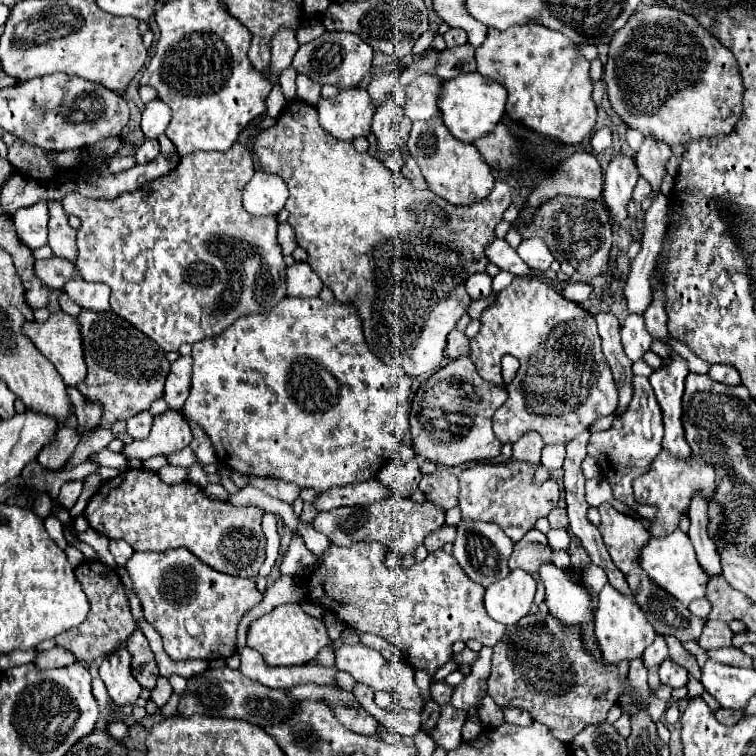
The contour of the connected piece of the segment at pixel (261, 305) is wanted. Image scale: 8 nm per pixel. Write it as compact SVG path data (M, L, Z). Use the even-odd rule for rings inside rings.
M235 142L235 146L231 146L227 152L195 152L195 154L187 154L179 160L177 168L171 170L169 174L165 174L163 178L157 178L153 182L147 182L143 188L135 190L135 192L127 192L121 194L115 200L91 200L85 198L81 194L67 194L61 202L63 210L67 214L75 214L81 220L81 228L77 230L77 260L75 266L81 274L83 280L89 282L103 282L111 288L111 308L115 314L119 314L121 318L125 318L129 324L133 324L137 330L141 330L143 334L147 334L151 340L155 340L165 352L171 350L179 350L181 344L193 344L201 338L211 338L221 334L223 330L227 330L229 326L233 326L233 322L245 314L257 314L257 312L271 312L275 308L277 302L281 302L287 292L285 292L285 262L283 262L283 254L281 254L281 246L277 244L277 218L255 218L251 214L247 214L243 210L243 202L241 202L241 190L245 188L245 184L251 180L255 172L255 164L253 164L253 156L251 150L247 148L247 144Z

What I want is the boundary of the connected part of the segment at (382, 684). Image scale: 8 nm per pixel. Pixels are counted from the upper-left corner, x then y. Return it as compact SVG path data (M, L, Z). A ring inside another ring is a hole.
M363 644L341 646L335 654L335 660L337 666L349 672L357 682L367 684L373 690L387 690L387 692L393 692L401 674L401 666L407 664L402 660L389 661L377 650L371 650Z

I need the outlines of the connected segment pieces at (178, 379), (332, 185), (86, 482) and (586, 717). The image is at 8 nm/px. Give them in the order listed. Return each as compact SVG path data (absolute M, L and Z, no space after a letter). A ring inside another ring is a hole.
M181 356L171 364L171 372L165 382L163 400L169 408L181 410L191 388L191 356Z
M301 100L287 102L279 122L263 130L255 140L255 152L261 170L279 174L287 182L289 224L295 230L297 242L307 250L307 262L323 284L333 290L335 298L355 302L371 352L383 362L401 366L411 378L441 370L447 360L447 334L455 330L459 318L467 314L473 302L465 290L465 282L469 276L485 272L489 264L483 250L495 240L493 230L511 204L509 186L495 182L491 194L477 204L451 206L431 190L415 188L405 176L391 174L383 162L371 154L357 152L351 142L327 134L319 126L315 106Z
M98 472L91 474L83 479L83 489L76 504L69 510L71 516L77 518L82 515L90 498L99 489L102 479Z
M527 614L515 626L507 626L505 636L493 646L495 670L491 680L495 692L489 696L501 708L513 706L527 710L533 720L545 724L561 742L571 742L575 734L607 718L609 708L621 694L617 666L601 666L581 648L579 630L565 626L553 616Z

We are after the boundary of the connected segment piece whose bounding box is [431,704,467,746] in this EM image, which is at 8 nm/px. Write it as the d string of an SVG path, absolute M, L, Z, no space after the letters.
M447 704L441 712L435 732L431 734L437 744L461 744L461 726L465 724L465 714L455 714L455 708Z

